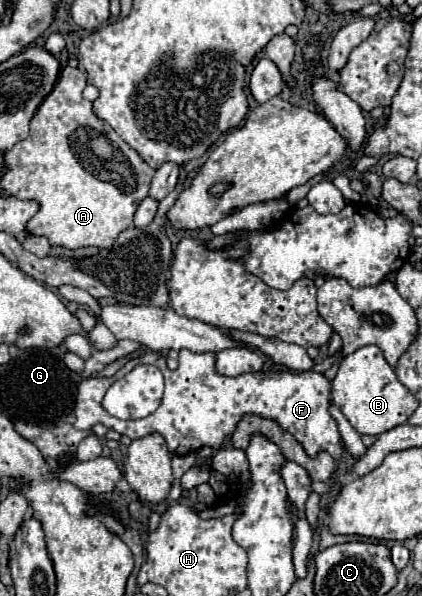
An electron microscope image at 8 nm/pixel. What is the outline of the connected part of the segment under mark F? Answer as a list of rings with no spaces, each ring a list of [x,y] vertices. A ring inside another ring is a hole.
[[[179,350],[179,368],[169,370],[165,364],[165,356],[157,352],[147,352],[137,358],[131,358],[123,368],[119,368],[111,378],[89,378],[83,380],[77,394],[75,408],[75,428],[91,430],[95,424],[103,424],[107,428],[117,430],[119,434],[129,436],[131,440],[143,438],[147,434],[161,434],[169,446],[171,454],[189,454],[191,450],[199,450],[201,446],[219,448],[227,436],[231,436],[237,428],[237,422],[245,414],[257,414],[261,418],[275,420],[285,432],[293,434],[295,440],[305,448],[309,458],[315,458],[319,452],[329,452],[335,460],[343,454],[341,434],[337,430],[335,418],[329,414],[329,394],[331,380],[327,380],[319,372],[289,372],[289,370],[261,370],[243,374],[237,378],[223,376],[215,370],[215,352],[191,352]],[[137,364],[153,364],[161,368],[165,376],[165,394],[159,408],[147,418],[139,420],[119,420],[101,406],[101,400],[107,388],[125,376]]]

